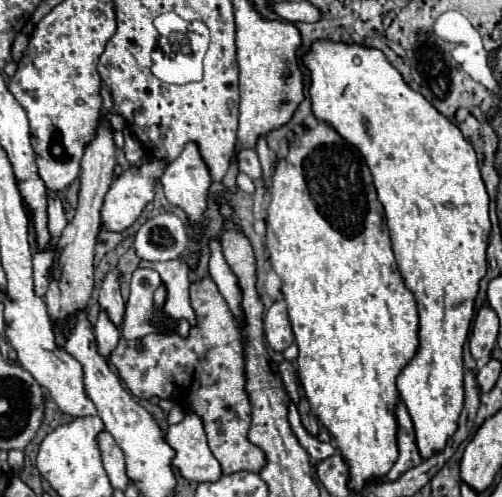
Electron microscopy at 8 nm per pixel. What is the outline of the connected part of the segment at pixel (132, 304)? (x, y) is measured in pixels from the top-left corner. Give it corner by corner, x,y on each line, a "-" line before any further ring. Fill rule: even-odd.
137,268
131,278
131,294
127,300
123,324
121,324
121,336
127,340
143,338
151,332
171,332
179,336
189,334
189,322
177,320
175,328
165,322
159,314
147,312
153,308
153,292
161,286
161,278
155,270
149,268
-
147,282
147,286
143,286

